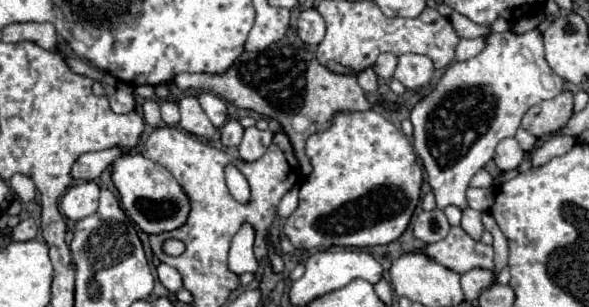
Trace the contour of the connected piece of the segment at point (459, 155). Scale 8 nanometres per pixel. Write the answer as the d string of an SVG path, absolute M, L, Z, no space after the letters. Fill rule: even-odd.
M531 29L527 33L489 33L485 37L485 49L479 55L467 61L449 63L435 89L411 109L409 117L413 123L413 147L429 175L429 185L433 187L437 209L443 211L449 205L465 209L465 191L469 187L469 181L493 157L497 143L501 139L515 137L515 131L521 125L521 117L527 113L529 107L545 99L553 99L561 91L563 79L555 75L545 61L543 37L539 29Z

